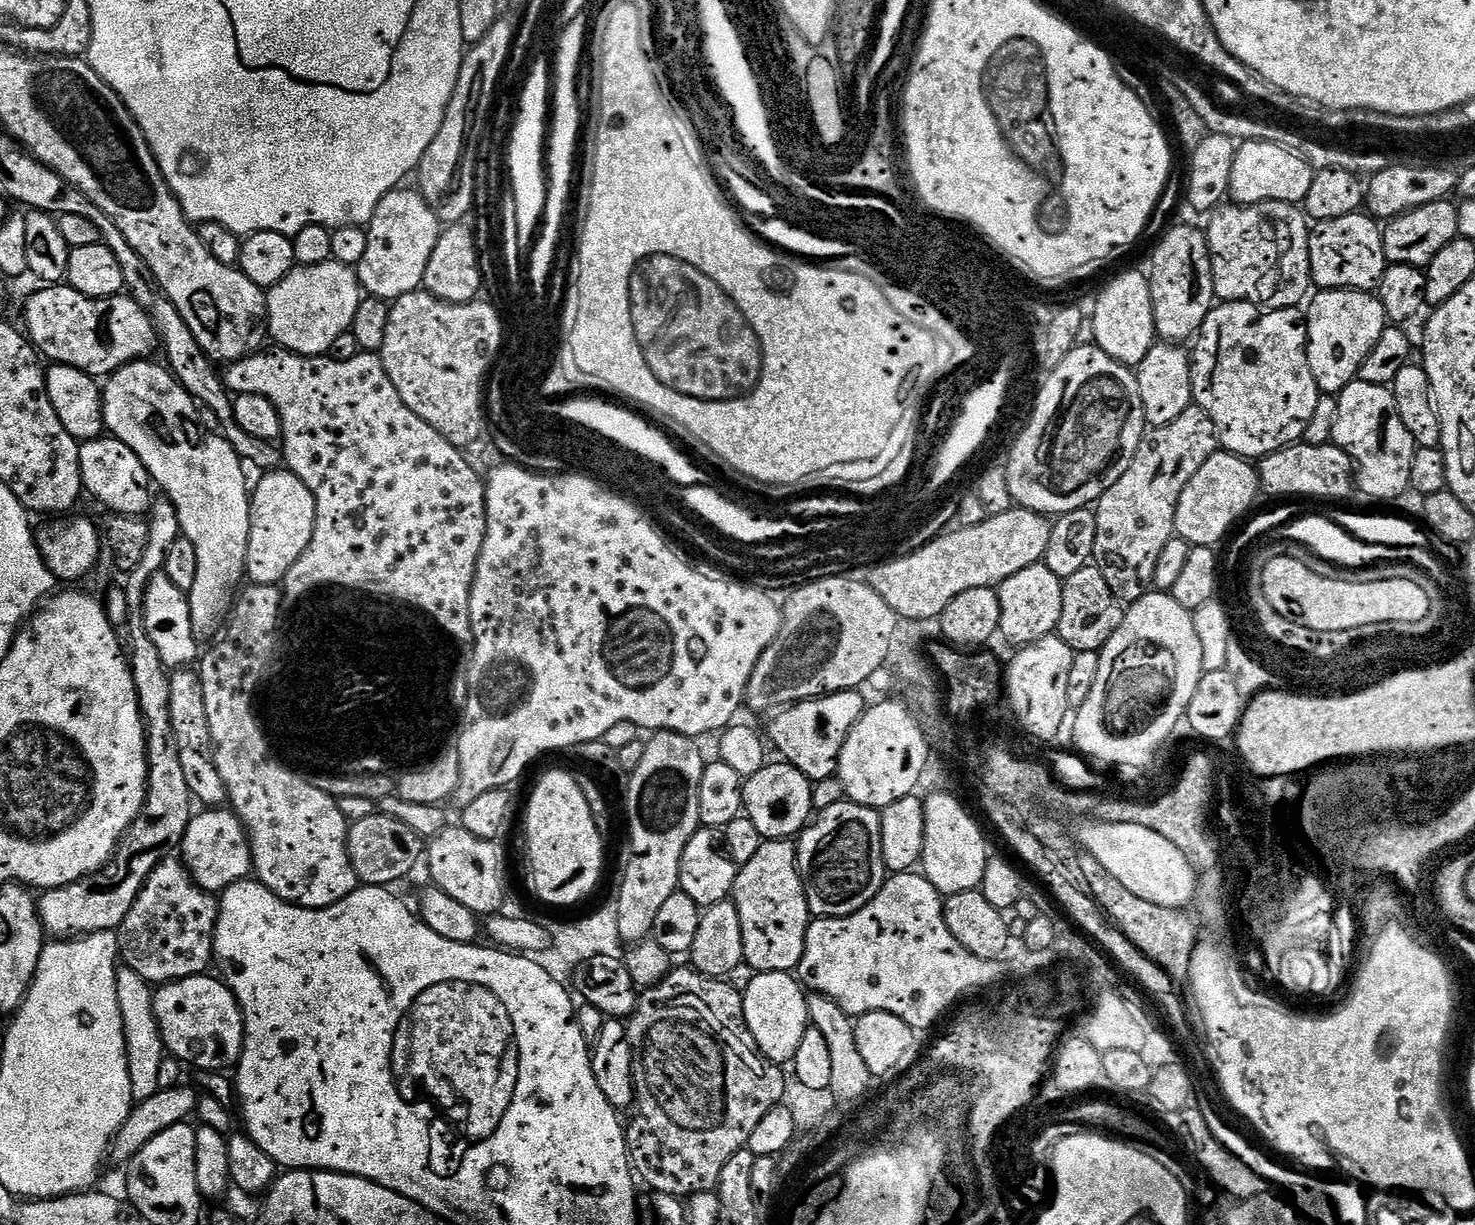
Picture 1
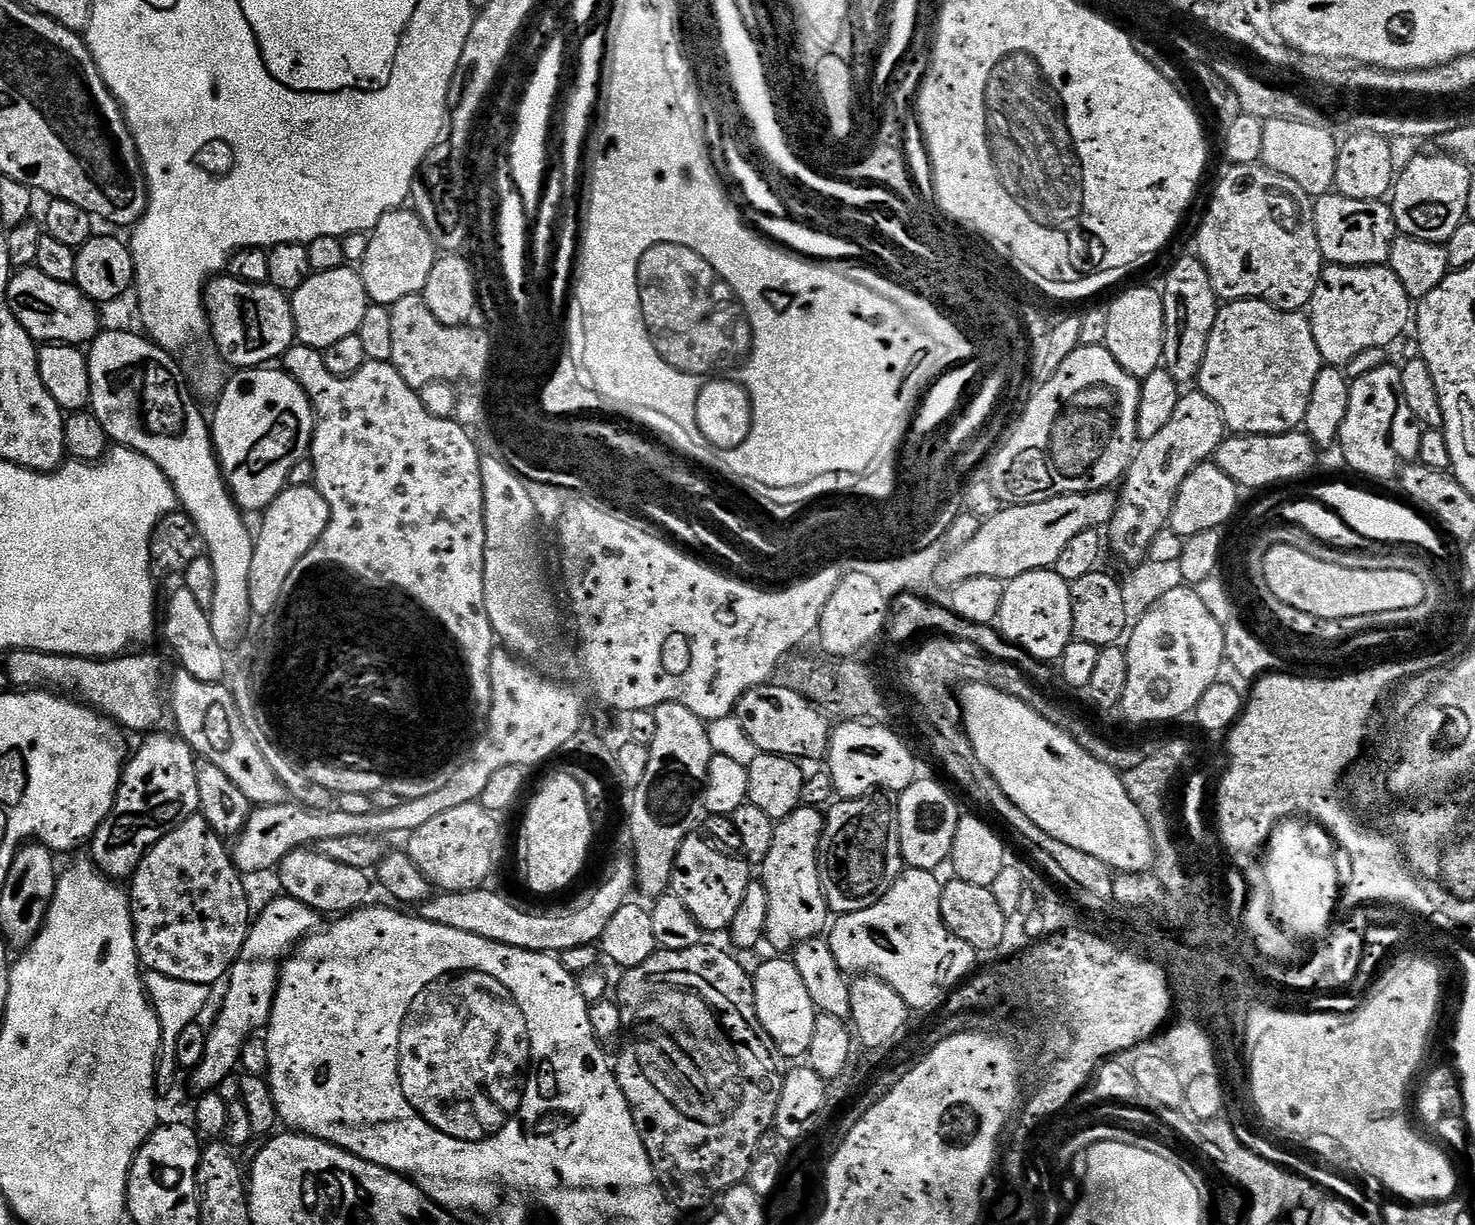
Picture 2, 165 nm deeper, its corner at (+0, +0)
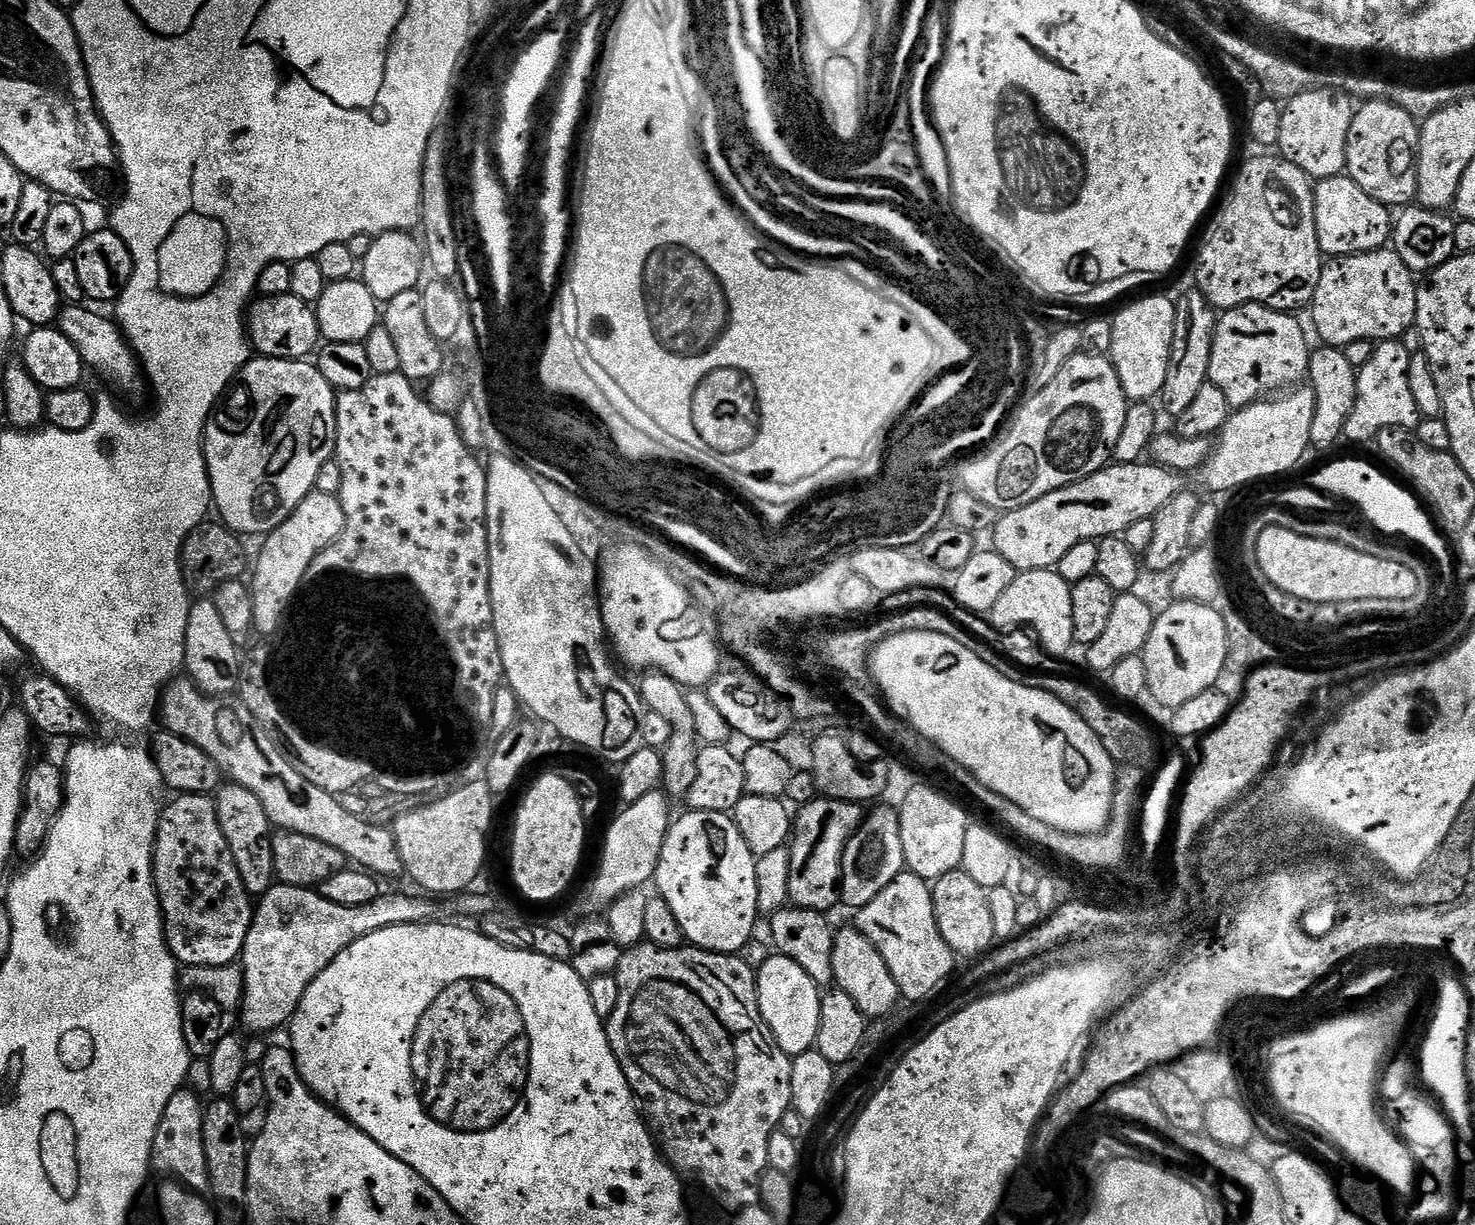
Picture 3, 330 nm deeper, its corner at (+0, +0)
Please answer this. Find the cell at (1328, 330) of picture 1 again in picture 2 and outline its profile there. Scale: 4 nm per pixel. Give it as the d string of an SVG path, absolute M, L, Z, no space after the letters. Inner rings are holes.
M1325 267L1310 305L1312 333L1321 361L1328 366L1345 366L1363 352L1394 343L1404 327L1409 327L1413 312L1413 301L1402 290L1402 282L1398 282L1391 268Z

